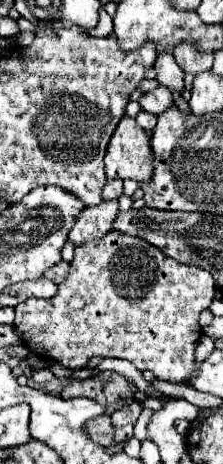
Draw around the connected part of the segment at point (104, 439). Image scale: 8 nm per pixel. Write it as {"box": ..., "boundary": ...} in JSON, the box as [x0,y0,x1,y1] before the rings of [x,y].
{"box":[88,415,114,447],"boundary":[[[100,415],[100,417],[96,417],[96,421],[88,423],[88,435],[98,445],[104,445],[104,447],[114,445],[112,433],[114,433],[114,427],[112,427],[112,421],[108,415]]]}

